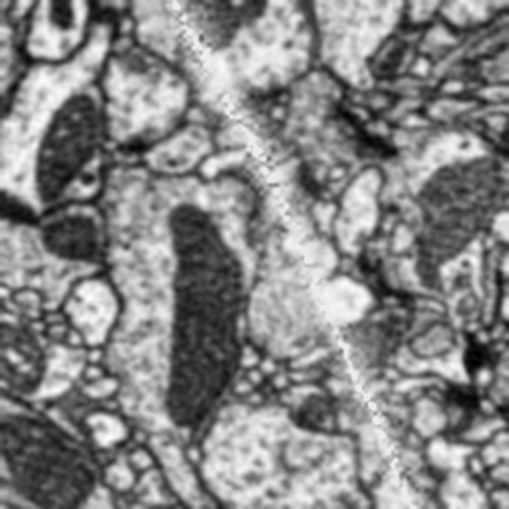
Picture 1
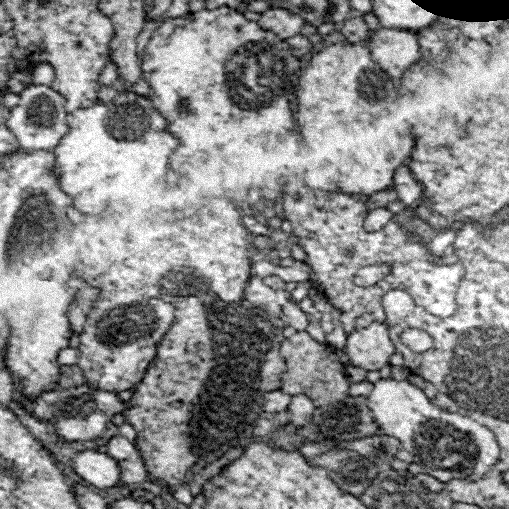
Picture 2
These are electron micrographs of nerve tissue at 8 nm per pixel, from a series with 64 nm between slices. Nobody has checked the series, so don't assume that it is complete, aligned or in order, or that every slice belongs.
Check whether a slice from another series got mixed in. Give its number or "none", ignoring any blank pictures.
none

